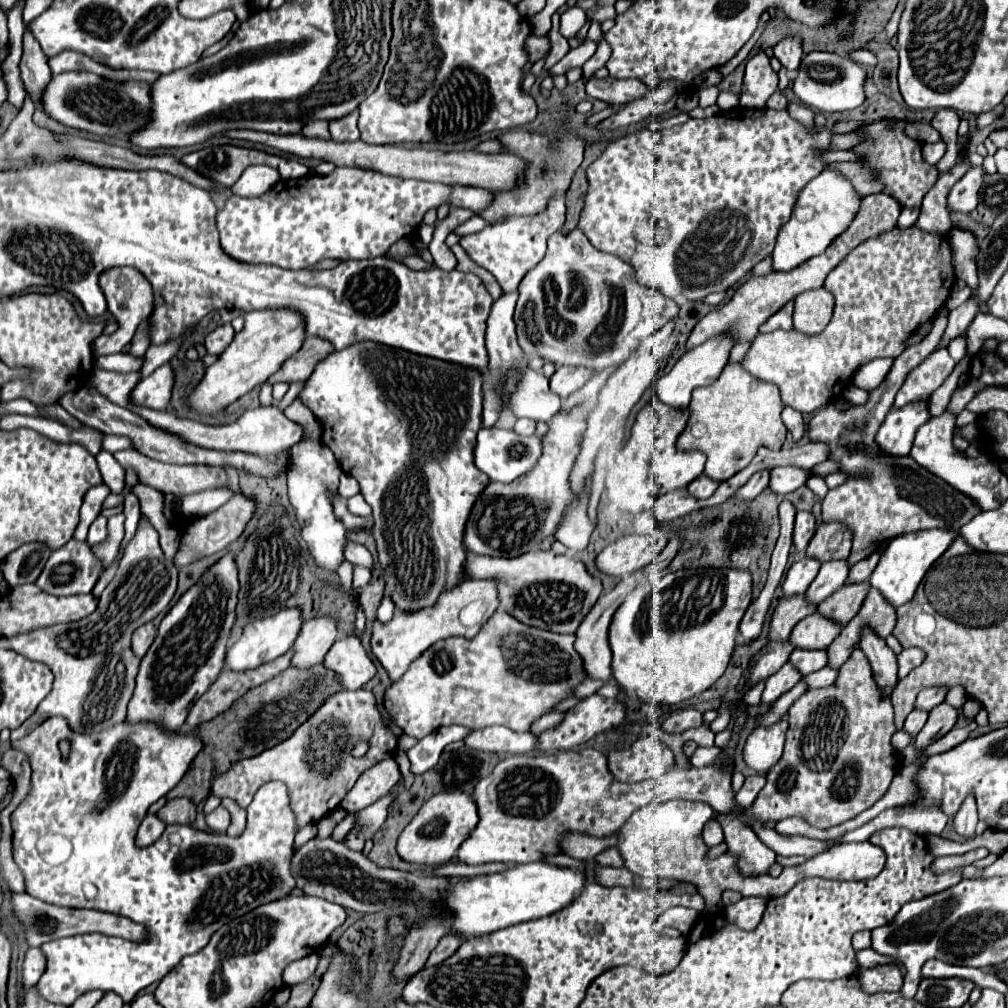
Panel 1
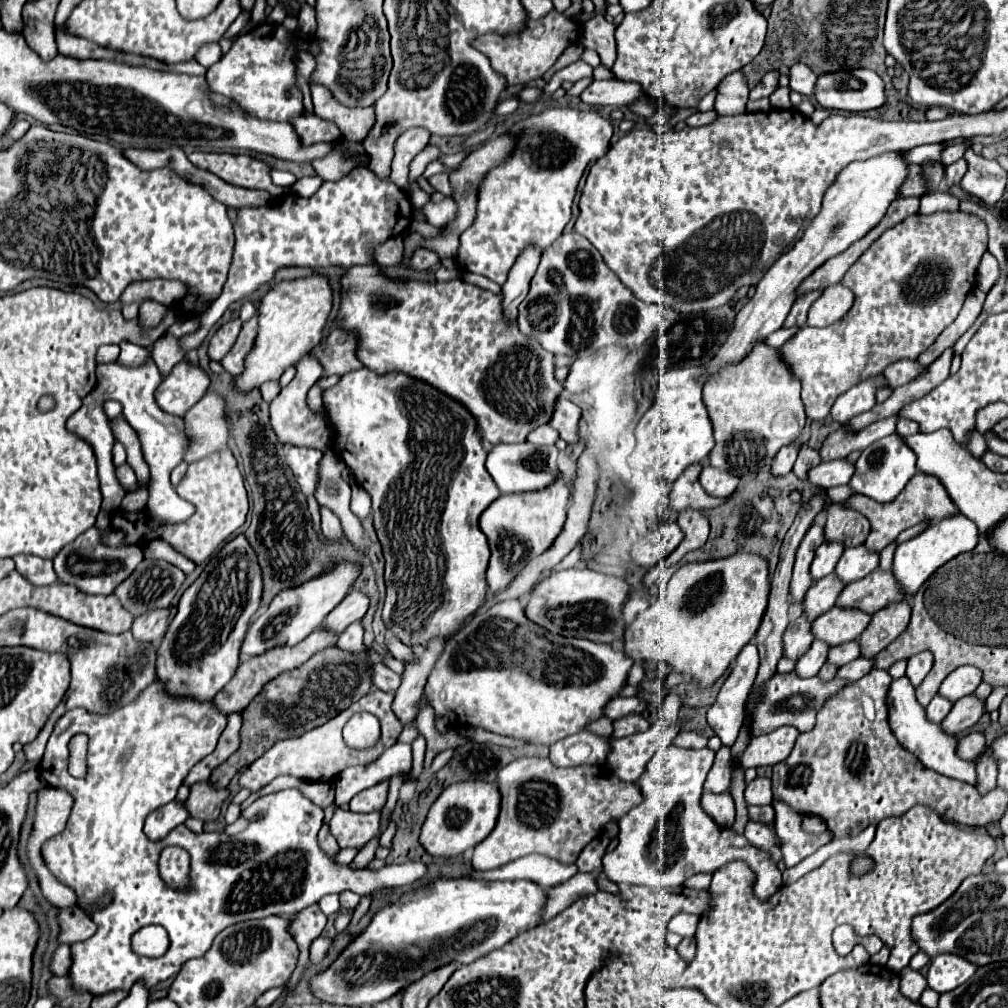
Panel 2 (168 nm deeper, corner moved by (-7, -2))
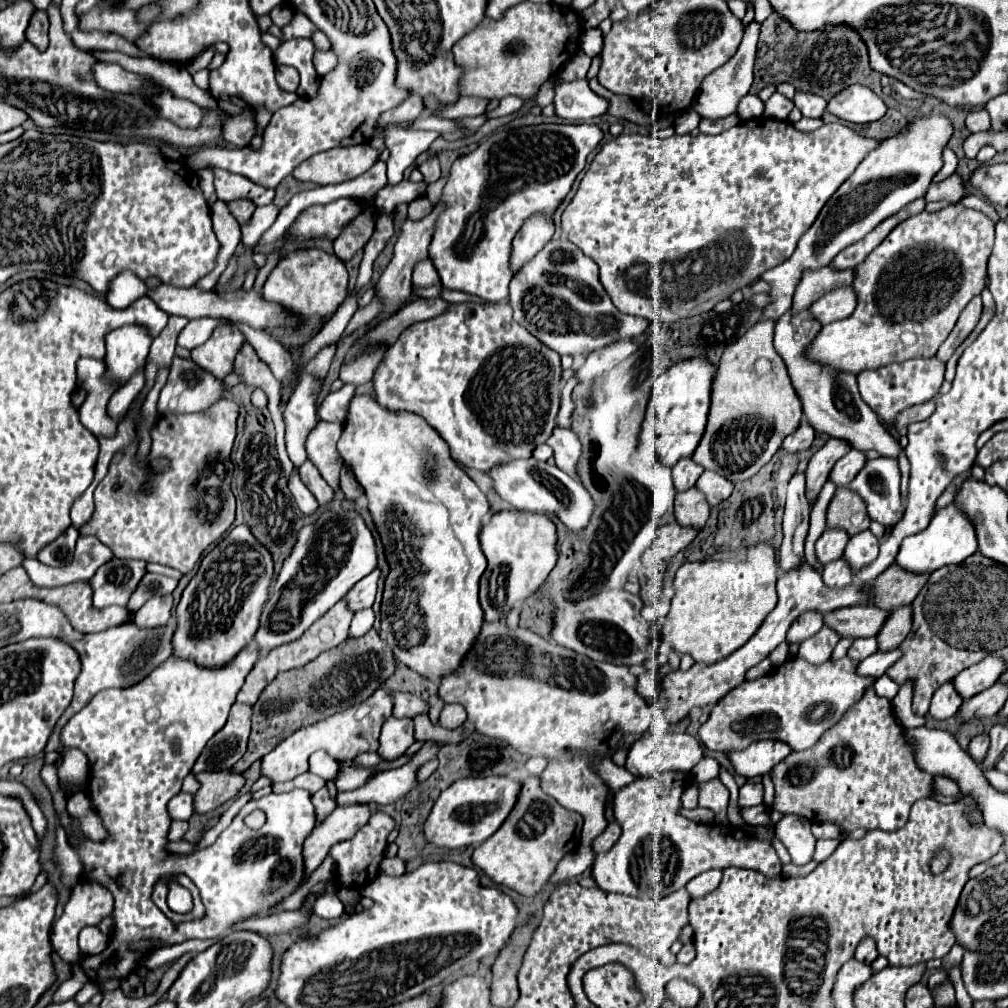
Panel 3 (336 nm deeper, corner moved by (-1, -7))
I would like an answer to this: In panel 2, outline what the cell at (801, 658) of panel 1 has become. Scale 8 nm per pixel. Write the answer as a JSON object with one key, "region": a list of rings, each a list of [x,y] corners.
{"region":[[[850,641],[850,643],[842,643],[842,645],[832,647],[830,655],[828,655],[828,661],[836,663],[836,665],[846,665],[846,663],[858,659],[858,657],[860,657],[860,643]]]}

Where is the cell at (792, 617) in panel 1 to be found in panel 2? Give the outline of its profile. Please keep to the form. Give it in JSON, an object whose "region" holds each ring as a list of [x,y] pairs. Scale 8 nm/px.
{"region":[[[834,573],[818,579],[806,593],[802,609],[808,615],[810,621],[814,621],[816,617],[820,617],[822,613],[830,611],[836,605],[838,595],[842,593],[846,585],[840,579],[834,579]]]}

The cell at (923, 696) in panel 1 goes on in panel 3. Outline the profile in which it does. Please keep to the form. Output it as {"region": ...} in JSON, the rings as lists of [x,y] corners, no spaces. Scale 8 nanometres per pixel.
{"region":[[[986,656],[982,662],[962,670],[952,680],[952,684],[954,684],[956,692],[960,692],[960,696],[966,700],[966,698],[972,698],[974,694],[990,688],[1002,672],[1004,672],[1004,660],[994,658],[994,656]]]}

